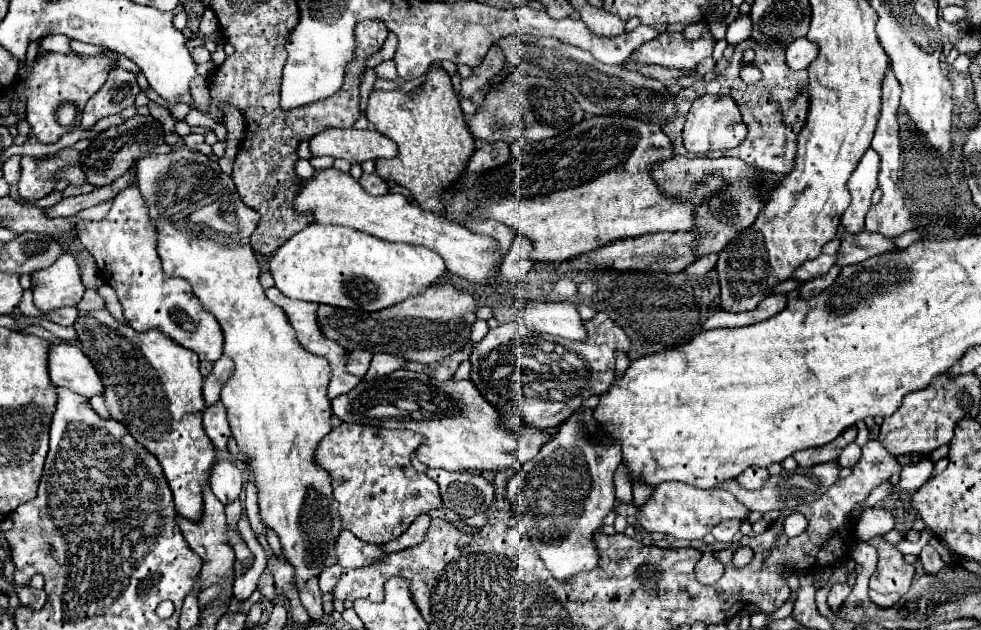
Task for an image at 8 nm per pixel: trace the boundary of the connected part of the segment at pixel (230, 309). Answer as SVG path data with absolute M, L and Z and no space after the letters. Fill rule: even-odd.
M176 149L166 155L150 155L142 157L136 165L138 173L138 189L150 207L150 217L158 229L158 253L162 259L164 273L170 277L182 277L190 281L194 287L194 295L202 301L204 309L210 311L224 331L224 355L232 357L236 363L232 379L222 389L222 403L228 409L228 421L238 443L240 453L248 457L246 469L248 479L256 485L258 491L258 507L260 519L268 529L272 529L280 537L282 555L294 567L292 583L300 591L304 583L312 577L320 577L326 567L336 565L336 555L332 555L332 539L340 535L342 523L336 507L336 499L332 497L332 479L328 471L324 471L316 461L316 447L324 435L332 431L330 417L330 399L326 395L328 383L332 379L330 363L324 357L306 353L294 337L294 329L288 325L284 311L274 305L266 295L262 285L258 283L260 265L250 247L252 231L256 229L260 215L246 207L234 187L230 175L222 173L218 163L210 161L206 155ZM230 199L230 225L226 223L226 231L216 231L210 239L208 225L190 219L200 207L210 203Z

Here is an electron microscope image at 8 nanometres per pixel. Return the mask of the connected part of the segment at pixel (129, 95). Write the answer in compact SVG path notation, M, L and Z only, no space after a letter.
M120 67L112 69L104 87L86 103L82 111L80 127L84 131L90 131L98 119L106 115L116 115L122 109L134 105L134 99L138 93L140 93L140 87L136 83L136 77L130 71L124 71Z

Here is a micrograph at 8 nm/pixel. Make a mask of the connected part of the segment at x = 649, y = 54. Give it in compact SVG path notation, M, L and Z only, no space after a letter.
M710 29L694 41L686 41L684 33L670 33L640 45L632 51L630 59L636 63L656 63L674 69L694 69L704 57L712 55L714 43L716 39Z

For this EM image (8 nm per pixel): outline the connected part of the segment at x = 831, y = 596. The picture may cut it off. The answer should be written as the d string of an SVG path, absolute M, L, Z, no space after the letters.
M834 583L834 585L832 585L832 589L830 589L830 593L828 593L828 605L830 605L830 609L832 609L834 613L840 609L840 605L842 605L844 599L848 597L848 593L850 593L848 583Z

